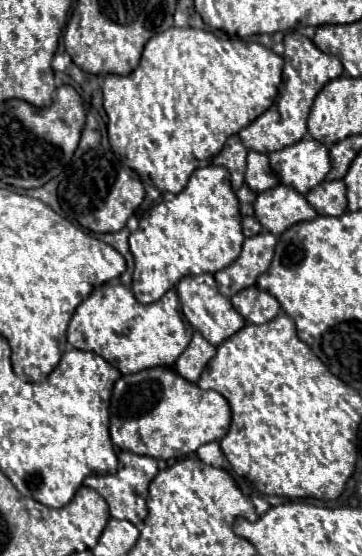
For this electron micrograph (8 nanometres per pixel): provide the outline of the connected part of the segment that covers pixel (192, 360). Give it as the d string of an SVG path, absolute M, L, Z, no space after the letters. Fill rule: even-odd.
M194 332L188 348L180 354L176 362L176 372L184 376L190 382L196 382L200 378L200 372L208 364L208 360L216 354L216 348L202 338L200 332Z

